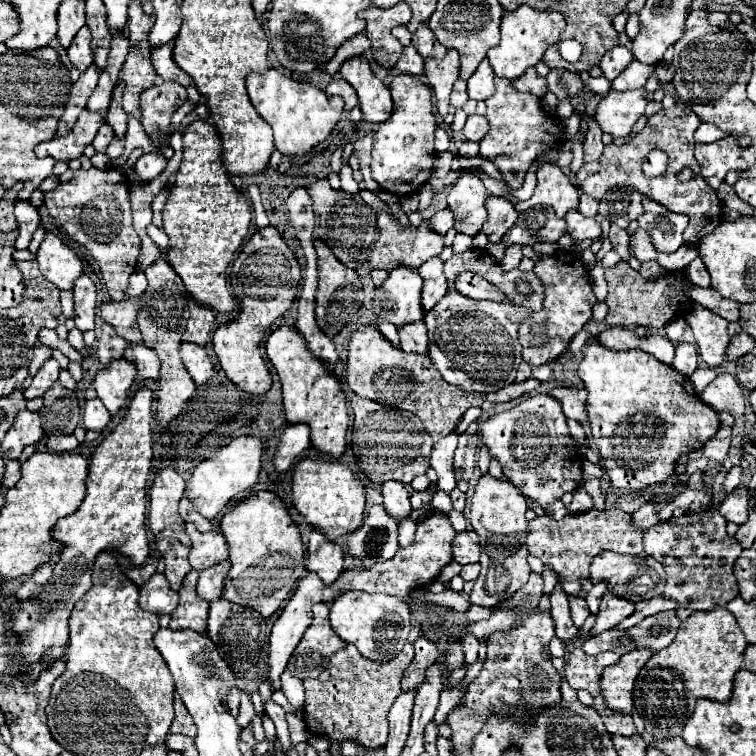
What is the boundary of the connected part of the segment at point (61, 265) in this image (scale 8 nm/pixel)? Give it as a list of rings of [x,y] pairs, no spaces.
[[[46,234],[40,248],[38,248],[38,256],[36,256],[38,264],[40,264],[40,270],[42,274],[60,290],[72,290],[74,286],[74,280],[82,274],[82,262],[80,258],[54,234]]]

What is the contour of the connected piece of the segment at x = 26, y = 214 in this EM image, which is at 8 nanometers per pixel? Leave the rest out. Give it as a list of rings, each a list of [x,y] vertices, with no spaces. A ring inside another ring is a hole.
[[[16,200],[16,220],[18,220],[18,238],[16,238],[16,248],[28,248],[32,234],[40,226],[40,216],[38,208],[30,204],[30,200]]]

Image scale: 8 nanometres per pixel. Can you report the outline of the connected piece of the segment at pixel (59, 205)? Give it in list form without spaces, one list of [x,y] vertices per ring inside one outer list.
[[[94,166],[86,172],[76,170],[70,182],[64,182],[56,190],[44,194],[44,206],[72,240],[88,248],[104,276],[110,298],[120,302],[126,298],[128,276],[136,270],[140,238],[132,226],[130,184],[126,180],[108,182],[102,174],[104,170]]]

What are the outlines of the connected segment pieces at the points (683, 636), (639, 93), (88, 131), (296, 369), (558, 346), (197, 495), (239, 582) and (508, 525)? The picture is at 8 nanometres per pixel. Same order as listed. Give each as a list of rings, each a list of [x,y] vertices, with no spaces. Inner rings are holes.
[[[712,608],[710,612],[692,612],[686,620],[682,620],[672,644],[654,654],[646,662],[634,684],[634,708],[646,720],[644,740],[656,742],[660,738],[680,736],[698,698],[712,698],[718,702],[726,702],[732,696],[732,680],[734,674],[742,668],[742,656],[746,646],[748,644],[746,638],[742,636],[742,628],[738,628],[734,614],[730,614],[730,610],[726,608]]]
[[[646,90],[610,92],[599,102],[596,110],[602,130],[612,136],[628,136],[636,120],[644,114],[648,100]]]
[[[84,108],[80,112],[78,122],[66,136],[54,136],[52,140],[46,140],[34,148],[36,156],[52,156],[54,160],[72,160],[78,158],[86,144],[90,144],[98,132],[98,128],[104,124],[104,118],[98,116],[98,112],[90,112]]]
[[[280,326],[268,336],[266,354],[282,382],[286,420],[290,424],[298,424],[298,422],[310,424],[312,446],[320,452],[332,454],[334,458],[340,458],[346,448],[350,412],[338,376],[326,372],[326,364],[322,364],[322,360],[316,360],[316,356],[310,356],[310,350],[306,348],[306,340],[302,340],[302,334],[292,326]]]
[[[542,254],[534,260],[536,276],[544,286],[544,304],[538,312],[530,312],[526,320],[522,320],[518,328],[518,340],[522,344],[522,358],[530,366],[546,364],[562,356],[574,334],[582,330],[582,326],[592,316],[592,306],[596,304],[596,296],[590,286],[588,268],[574,254]]]
[[[238,436],[230,444],[218,448],[214,458],[208,458],[194,468],[192,478],[186,484],[186,496],[194,500],[196,510],[204,518],[212,520],[228,504],[230,498],[234,498],[238,492],[248,490],[258,480],[262,466],[262,450],[264,444],[258,436]]]
[[[256,492],[222,516],[220,532],[226,536],[232,562],[222,598],[250,606],[264,618],[272,616],[292,594],[304,572],[304,544],[288,506],[274,492]]]
[[[482,474],[472,500],[470,500],[470,514],[468,520],[474,532],[480,536],[482,556],[480,556],[480,576],[474,582],[470,592],[470,602],[478,606],[492,608],[494,604],[510,598],[518,592],[530,576],[530,566],[526,562],[528,548],[526,548],[526,532],[528,532],[528,518],[526,518],[526,496],[510,484],[506,478],[492,478],[490,474]]]

